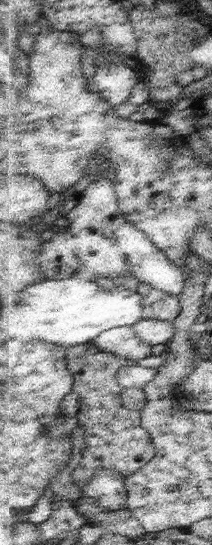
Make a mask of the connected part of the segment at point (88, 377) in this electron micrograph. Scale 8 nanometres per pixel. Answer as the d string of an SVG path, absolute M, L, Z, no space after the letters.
M91 349L84 356L69 358L67 364L76 379L74 391L81 396L81 406L75 417L77 425L83 428L86 445L81 450L82 460L72 474L74 488L83 491L101 468L113 468L125 478L136 474L157 454L152 434L142 425L141 411L127 409L122 404L124 386L117 374L136 362Z

